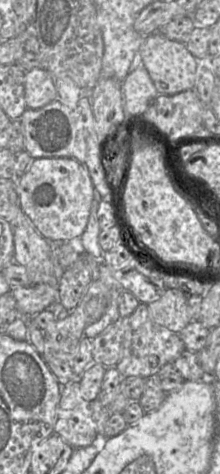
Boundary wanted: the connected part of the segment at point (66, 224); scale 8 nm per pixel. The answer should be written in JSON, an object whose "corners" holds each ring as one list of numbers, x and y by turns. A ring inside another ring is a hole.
{"corners":[[38,158,32,161,28,171,17,178,19,206,42,237,51,243,78,241,86,229,95,188,86,167,73,158]]}

